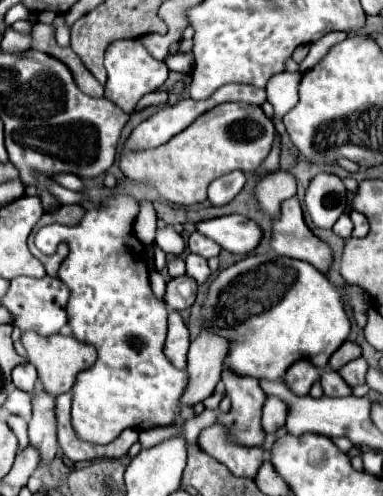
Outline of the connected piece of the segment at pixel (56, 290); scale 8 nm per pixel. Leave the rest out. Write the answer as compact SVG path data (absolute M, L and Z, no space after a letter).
M15 277L9 283L7 293L1 299L1 307L9 309L11 325L21 331L35 331L43 337L57 333L67 323L65 305L69 301L69 289L57 277Z

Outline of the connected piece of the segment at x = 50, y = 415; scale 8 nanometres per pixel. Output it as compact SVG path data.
M45 391L35 393L33 399L33 417L29 421L29 443L39 449L41 465L49 463L55 457L57 433L55 433L55 397Z

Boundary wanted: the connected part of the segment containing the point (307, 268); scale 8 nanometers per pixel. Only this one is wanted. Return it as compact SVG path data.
M249 255L247 259L221 271L215 281L211 281L207 297L201 307L201 325L219 337L229 341L229 351L223 361L225 369L231 373L255 373L247 377L277 381L283 373L299 359L311 361L317 369L325 369L329 357L347 339L351 323L341 303L339 289L327 281L313 265L289 257L271 255Z

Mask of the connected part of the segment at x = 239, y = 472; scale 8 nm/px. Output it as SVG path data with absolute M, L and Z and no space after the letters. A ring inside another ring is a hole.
M211 425L201 431L199 445L205 453L209 453L219 463L227 465L227 469L235 477L251 477L255 479L261 463L263 463L263 449L259 447L243 447L227 441L227 433L221 425Z

